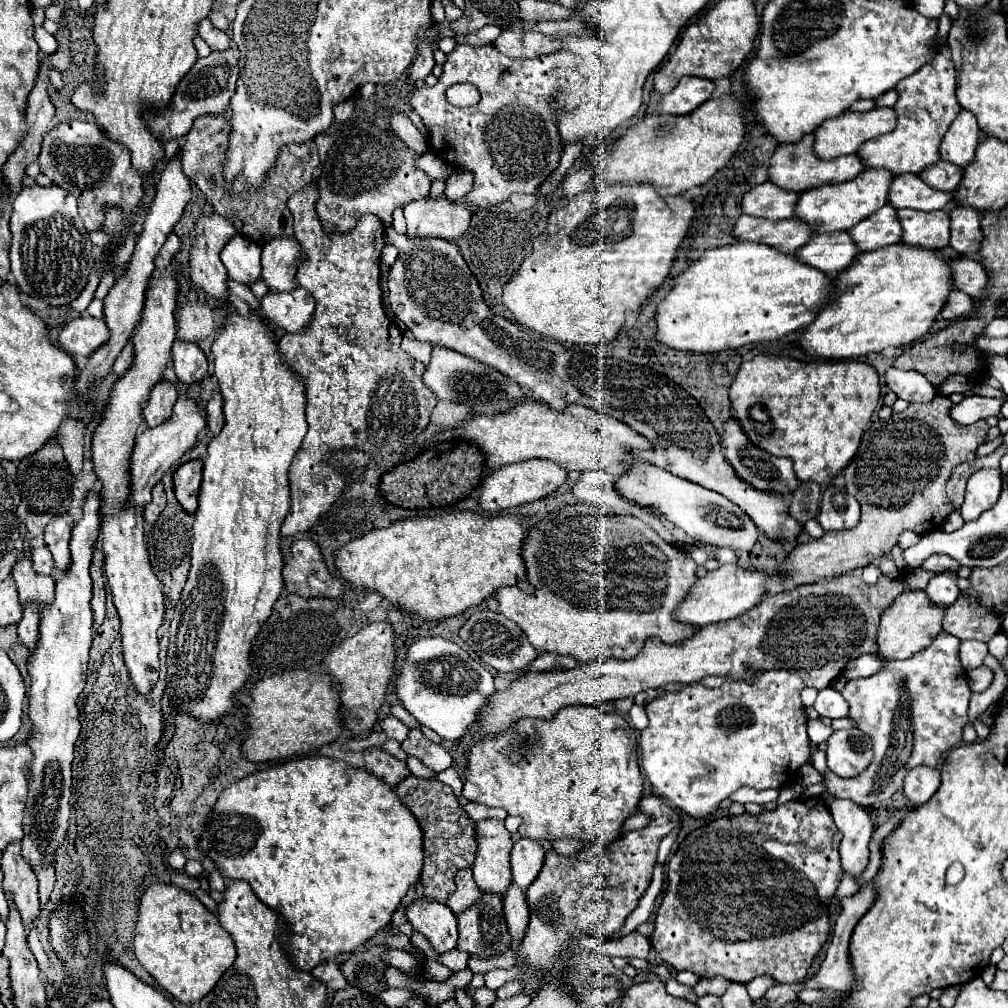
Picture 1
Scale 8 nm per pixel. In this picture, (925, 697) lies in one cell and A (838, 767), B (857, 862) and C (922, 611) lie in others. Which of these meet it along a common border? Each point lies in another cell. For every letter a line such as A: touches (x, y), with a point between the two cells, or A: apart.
A: touches (870, 761)
B: touches (853, 801)
C: touches (916, 651)

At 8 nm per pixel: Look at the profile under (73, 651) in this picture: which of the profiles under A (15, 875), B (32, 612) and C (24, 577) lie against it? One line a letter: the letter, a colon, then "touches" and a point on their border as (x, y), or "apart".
A: touches (26, 858)
B: touches (38, 630)
C: touches (54, 595)

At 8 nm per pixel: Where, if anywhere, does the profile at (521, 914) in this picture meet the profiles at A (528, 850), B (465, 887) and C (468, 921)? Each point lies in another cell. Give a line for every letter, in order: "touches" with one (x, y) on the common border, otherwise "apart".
A: touches (519, 886)
B: apart
C: touches (505, 921)

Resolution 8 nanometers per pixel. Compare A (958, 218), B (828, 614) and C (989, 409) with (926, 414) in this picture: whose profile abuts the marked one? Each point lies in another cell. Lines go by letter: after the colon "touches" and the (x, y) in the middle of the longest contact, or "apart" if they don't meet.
A: apart
B: touches (836, 576)
C: touches (962, 423)

